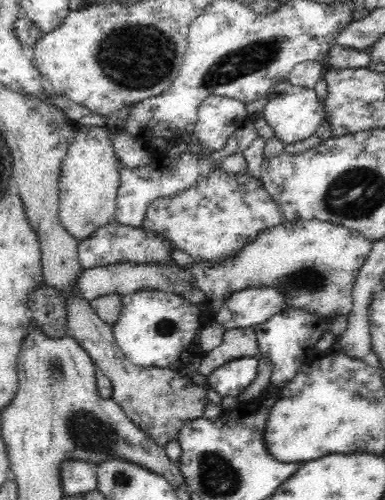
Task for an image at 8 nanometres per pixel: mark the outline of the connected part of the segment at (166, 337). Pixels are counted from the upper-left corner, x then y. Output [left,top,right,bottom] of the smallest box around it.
[113,289,213,371]

